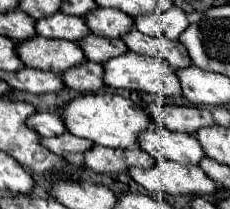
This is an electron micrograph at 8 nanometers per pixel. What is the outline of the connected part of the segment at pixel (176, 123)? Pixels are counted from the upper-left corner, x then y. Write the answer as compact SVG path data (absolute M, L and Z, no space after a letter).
M150 104L148 112L152 120L172 132L192 134L202 126L214 126L212 114L202 106L174 106L174 104Z

